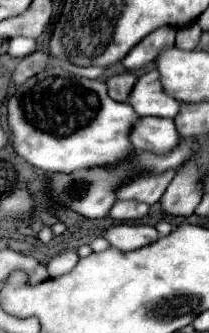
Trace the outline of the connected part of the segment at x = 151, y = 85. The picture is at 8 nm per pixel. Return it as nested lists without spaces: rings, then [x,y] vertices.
[[[151,70],[137,80],[129,96],[129,104],[135,108],[139,116],[159,116],[159,118],[175,118],[181,106],[181,102],[173,100],[163,90],[157,70]]]

